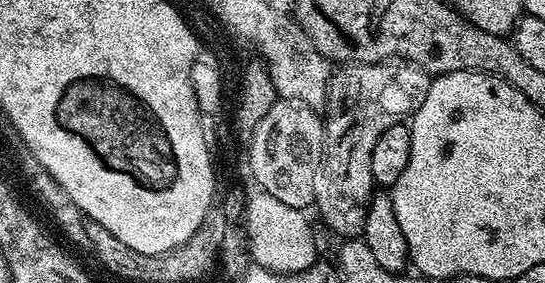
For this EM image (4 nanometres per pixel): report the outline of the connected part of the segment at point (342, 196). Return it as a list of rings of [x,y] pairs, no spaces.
[[[407,59],[379,63],[343,62],[330,73],[324,108],[326,143],[322,147],[320,169],[314,178],[314,207],[321,219],[342,239],[362,232],[364,218],[376,189],[372,177],[372,148],[384,129],[406,123],[426,103],[431,76]]]

